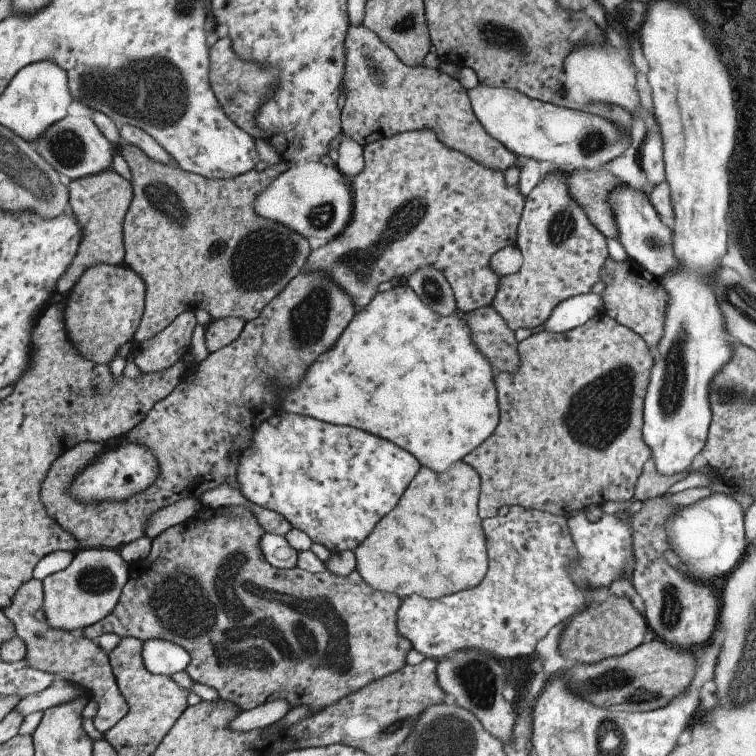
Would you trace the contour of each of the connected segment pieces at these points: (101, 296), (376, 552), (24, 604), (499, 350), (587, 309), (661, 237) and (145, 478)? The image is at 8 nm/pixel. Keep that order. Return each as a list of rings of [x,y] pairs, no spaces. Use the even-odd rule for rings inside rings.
[[[98,263],[87,268],[73,289],[64,297],[63,323],[69,342],[87,361],[96,364],[109,363],[120,347],[133,342],[145,309],[145,286],[139,274],[126,264],[109,265]]]
[[[463,460],[455,462],[447,472],[443,473],[435,473],[431,471],[430,468],[421,465],[420,470],[416,473],[412,482],[410,482],[409,487],[406,488],[405,493],[400,497],[398,504],[395,504],[394,508],[392,508],[390,512],[387,512],[376,523],[376,526],[374,526],[372,532],[366,537],[366,540],[353,551],[357,560],[356,571],[360,573],[360,576],[366,581],[366,584],[369,584],[373,589],[398,595],[402,600],[413,594],[417,594],[424,599],[439,599],[440,597],[445,597],[478,586],[484,576],[486,576],[489,565],[487,542],[477,507],[480,489],[481,478],[479,474]]]
[[[32,577],[20,585],[12,604],[2,610],[15,626],[16,636],[26,645],[25,660],[30,668],[52,673],[58,678],[81,685],[88,699],[98,702],[98,711],[92,720],[95,729],[104,734],[118,724],[129,711],[129,704],[118,688],[109,655],[97,642],[89,638],[82,636],[77,639],[72,632],[53,629],[46,620],[36,620],[34,613],[41,610],[42,603],[43,584]]]
[[[494,307],[473,310],[462,315],[462,318],[466,326],[469,326],[471,340],[496,372],[515,373],[519,369],[519,342],[516,341],[515,332],[508,328],[506,321],[494,310]]]
[[[591,292],[576,295],[556,305],[544,323],[544,330],[549,333],[563,333],[585,323],[598,312],[603,312],[600,295]]]
[[[620,183],[608,195],[606,202],[615,218],[617,240],[626,250],[628,257],[660,280],[679,266],[679,260],[673,249],[673,230],[662,222],[649,200],[649,194],[645,195],[631,184]]]
[[[118,442],[114,448],[106,448],[73,482],[69,493],[78,497],[83,503],[99,503],[100,501],[123,501],[134,493],[148,488],[159,475],[159,464],[150,449],[145,446]]]

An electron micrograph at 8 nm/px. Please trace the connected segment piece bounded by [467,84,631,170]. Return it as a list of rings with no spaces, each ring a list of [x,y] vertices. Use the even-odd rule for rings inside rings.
[[[478,85],[467,91],[474,114],[492,138],[502,143],[510,152],[523,160],[534,158],[544,167],[552,166],[562,170],[597,170],[602,164],[611,162],[613,158],[624,154],[631,144],[630,132],[622,133],[615,124],[589,112],[578,109],[561,108],[558,105],[530,98],[514,89],[504,87],[487,87]]]

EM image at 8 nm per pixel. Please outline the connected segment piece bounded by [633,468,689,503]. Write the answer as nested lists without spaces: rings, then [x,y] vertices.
[[[646,468],[636,479],[633,499],[643,503],[654,497],[661,497],[664,493],[668,492],[670,485],[682,480],[688,471],[686,470],[676,475],[659,475],[652,468]]]

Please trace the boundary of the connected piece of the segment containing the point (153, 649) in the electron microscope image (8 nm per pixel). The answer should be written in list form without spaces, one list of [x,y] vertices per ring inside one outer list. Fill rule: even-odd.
[[[148,639],[143,641],[143,663],[155,675],[172,676],[190,664],[191,656],[182,646],[172,641]]]

